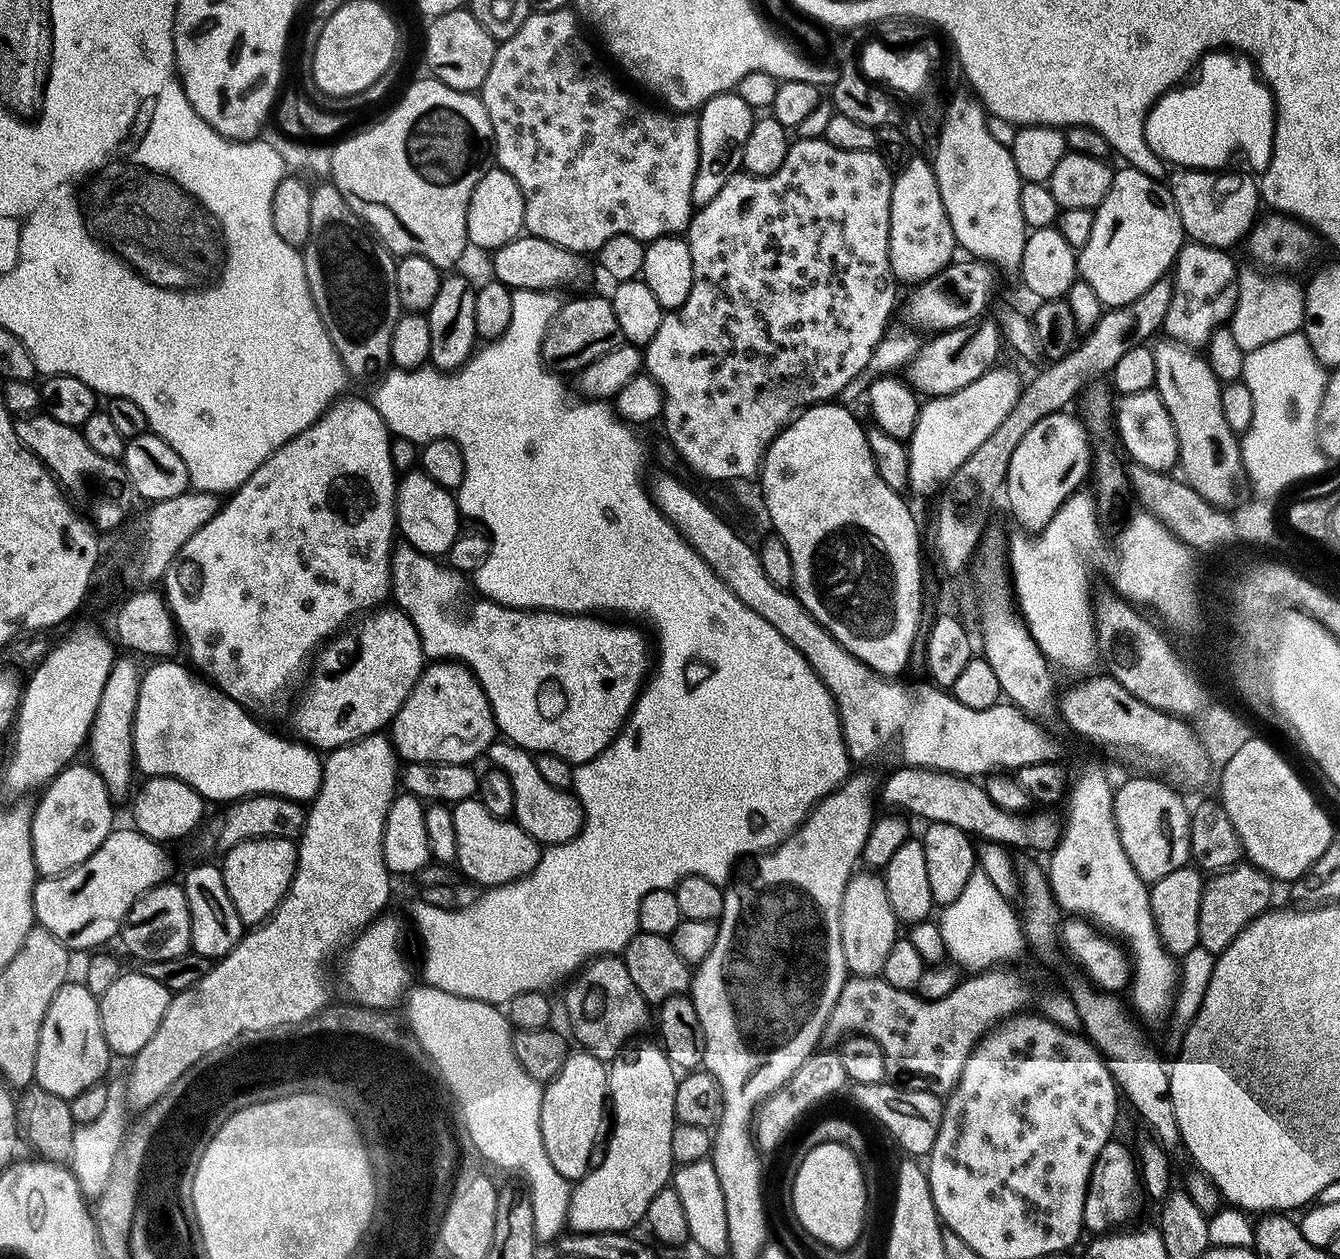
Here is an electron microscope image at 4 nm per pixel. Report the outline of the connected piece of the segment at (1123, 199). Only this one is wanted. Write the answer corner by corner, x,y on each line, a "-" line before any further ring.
1127,166
1113,171
1112,185
1106,198
1095,208
1094,230
1090,230
1090,239
1086,246
1078,252
1079,279
1089,283
1100,303
1108,308
1121,308
1124,304
1134,302
1154,282
1165,279
1164,272
1176,263
1176,256
1186,243
1186,233
1176,203
1172,197
1172,189
1167,183
1150,178
1136,168

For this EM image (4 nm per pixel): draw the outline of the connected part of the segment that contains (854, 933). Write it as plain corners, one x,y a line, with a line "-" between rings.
868,870
853,873
847,882
846,890
843,891
840,921
843,956
849,971
860,976
879,975
899,933
896,915
886,892
884,879
879,873

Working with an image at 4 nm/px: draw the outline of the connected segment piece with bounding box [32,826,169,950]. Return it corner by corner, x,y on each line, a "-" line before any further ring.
127,827
113,830
106,842
77,868
63,876
37,879
32,892
35,923
50,930
69,949
96,950
107,945
104,944
107,940
115,941
134,902
144,892
169,879
165,845
143,836
135,827

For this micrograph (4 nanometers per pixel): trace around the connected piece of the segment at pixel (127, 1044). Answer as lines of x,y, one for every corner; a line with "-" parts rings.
141,970
125,971
118,982
110,985
110,990
102,994
100,1001
100,1017
102,1018
102,1034
108,1043
109,1053
125,1058
135,1056
150,1038
154,1038
154,1030
158,1030
158,1022
162,1022
162,1014
166,1014
168,1003
172,1001
173,993
162,986
162,982
154,982

